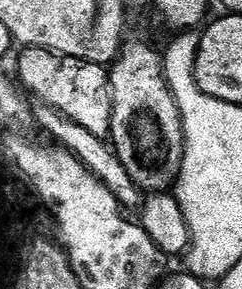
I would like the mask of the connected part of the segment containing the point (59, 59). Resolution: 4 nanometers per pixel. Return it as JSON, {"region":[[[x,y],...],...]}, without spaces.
{"region":[[[23,47],[20,52],[17,79],[24,92],[32,96],[35,94],[34,98],[38,102],[57,108],[65,117],[77,121],[77,125],[81,125],[89,133],[102,139],[110,136],[113,93],[111,76],[104,64],[58,55],[55,51],[40,47]]]}

